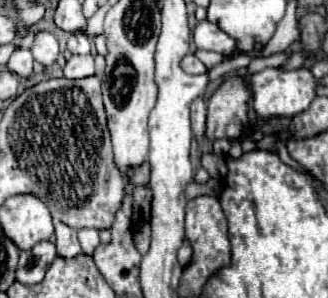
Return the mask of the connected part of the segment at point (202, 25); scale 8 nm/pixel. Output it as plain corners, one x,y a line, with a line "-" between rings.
202,20
194,28
194,44
200,50
212,50
212,52
220,52
224,56
232,56
238,40
228,36
226,32
222,32
218,28
218,24

